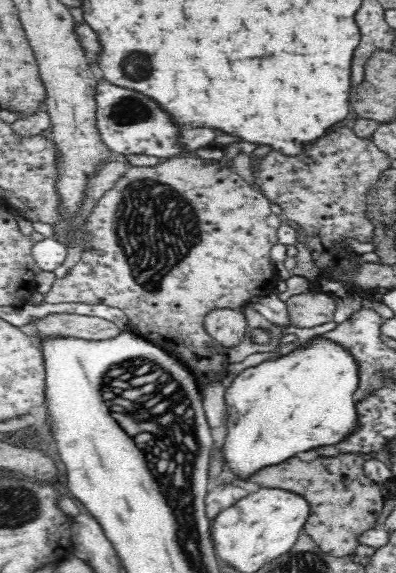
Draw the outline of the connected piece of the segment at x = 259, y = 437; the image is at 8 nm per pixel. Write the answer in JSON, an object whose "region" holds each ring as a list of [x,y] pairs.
{"region":[[[314,337],[304,347],[296,351],[266,359],[256,367],[244,369],[234,383],[226,389],[226,411],[228,411],[228,425],[226,425],[226,443],[222,449],[224,461],[230,463],[232,473],[236,479],[248,481],[254,473],[268,469],[270,465],[280,465],[298,453],[314,451],[318,447],[330,447],[354,435],[360,427],[358,409],[356,409],[356,391],[360,389],[360,369],[354,357],[324,337]]]}

